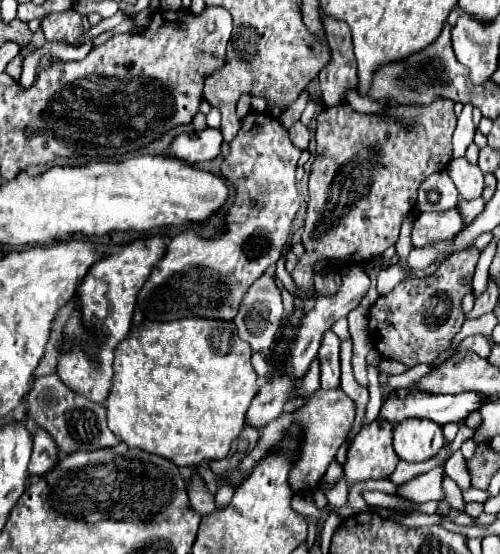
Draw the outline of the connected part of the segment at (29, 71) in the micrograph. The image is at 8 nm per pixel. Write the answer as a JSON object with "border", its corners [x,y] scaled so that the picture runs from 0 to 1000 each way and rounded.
{"border":[[[92,78],[92,81],[88,81],[88,88],[76,88],[72,96],[52,99],[48,125],[44,125],[44,139],[40,139],[40,146],[36,146],[40,161],[60,161],[60,153],[72,146],[72,117],[76,117],[76,110],[80,110],[84,96],[88,96],[88,92],[96,92],[100,85],[104,85],[104,78]]]}

